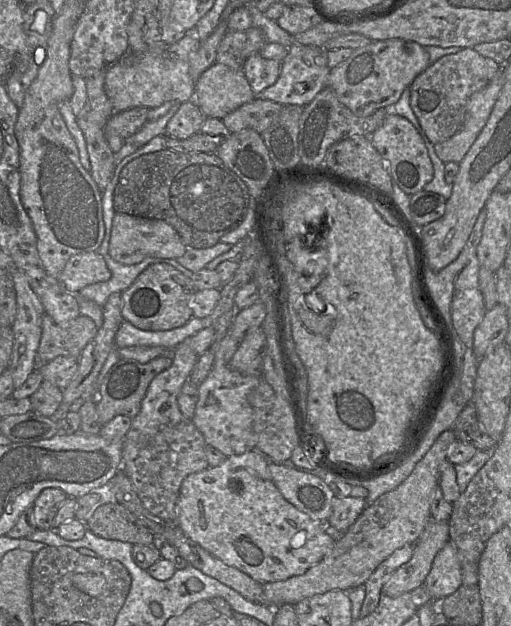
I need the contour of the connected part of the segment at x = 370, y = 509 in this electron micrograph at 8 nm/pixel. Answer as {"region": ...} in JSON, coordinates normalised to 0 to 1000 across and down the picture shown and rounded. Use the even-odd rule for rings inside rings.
{"region":[[[885,685],[865,690],[830,730],[814,741],[804,757],[771,783],[748,789],[726,807],[716,808],[693,837],[665,859],[656,859],[652,877],[624,899],[591,919],[550,928],[511,931],[515,935],[515,963],[544,971],[556,965],[579,966],[597,955],[648,942],[683,944],[712,935],[736,907],[773,879],[796,869],[812,869],[838,832],[845,831],[841,827],[841,807],[859,773],[861,744],[875,735],[877,722],[892,703]]]}

